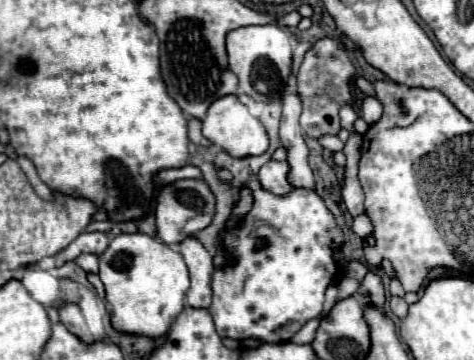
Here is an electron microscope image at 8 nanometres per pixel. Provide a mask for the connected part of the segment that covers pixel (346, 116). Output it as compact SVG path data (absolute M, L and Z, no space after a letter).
M347 105L347 107L343 107L343 109L341 109L341 113L339 113L339 115L341 115L341 125L343 125L349 133L357 133L357 131L355 131L355 127L353 127L353 123L355 123L355 119L357 119L357 113Z

